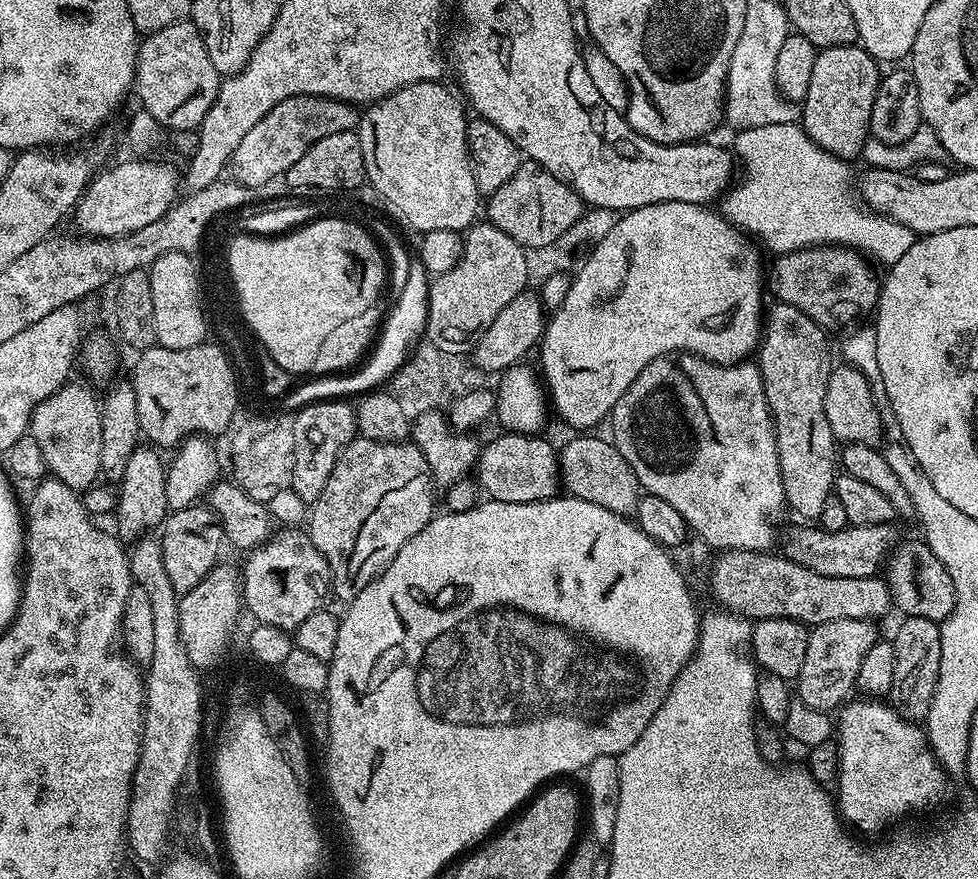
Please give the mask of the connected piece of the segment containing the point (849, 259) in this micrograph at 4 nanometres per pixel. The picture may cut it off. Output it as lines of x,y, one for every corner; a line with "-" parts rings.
821,244
799,248
796,252
781,252
773,260
776,261
772,268
770,264
771,295
773,292
779,303
798,306
802,314
810,314
810,318
814,318
814,322
818,322
818,326
825,330
851,329
876,307
880,297
881,277
876,277
877,269
853,248

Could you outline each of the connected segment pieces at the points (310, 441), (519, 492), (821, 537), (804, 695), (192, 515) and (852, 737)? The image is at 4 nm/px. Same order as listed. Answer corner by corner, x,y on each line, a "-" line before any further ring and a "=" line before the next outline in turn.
347,399
321,400
308,404
292,416
294,430
294,468
291,491
296,491
304,506
315,504
330,482
330,474
340,452
351,440
357,439
357,409
=
505,431
501,435
481,447
480,458
476,461
474,476
483,495
498,502
519,504
550,500
557,495
562,484
560,457
557,449
552,449
551,442
543,440
544,436
540,434
520,435
=
892,522
887,524
853,524
837,532
827,532
819,526
800,526
804,528
794,529
789,534
784,548
782,544
782,552
788,559
798,562
798,566
806,566
810,570
830,578
866,578
867,576
875,576
885,567
888,557
892,554
892,549
898,543
894,525
895,523
=
837,618
835,622
815,625
808,633
800,677
794,682
798,699
819,712
831,713
839,709
853,695
858,670
862,670
862,658
870,654
877,642
876,627
873,621
858,618
=
200,502
186,509
169,511
164,517
158,539
166,573
169,574
170,583
178,594
194,590
194,586
198,586
198,582
202,582
202,578
210,574
210,570
216,567
221,559
220,547
225,547
226,544
220,515
211,506
=
853,699
838,712
840,715
840,720
838,716
838,747
840,749
838,811
845,825
851,826
857,833
884,832
888,824
902,819
903,816
908,816
919,808
932,808
935,804
942,803
944,795
948,792
950,777
940,761
936,759
925,729
919,723
905,720
895,708
879,699
859,699

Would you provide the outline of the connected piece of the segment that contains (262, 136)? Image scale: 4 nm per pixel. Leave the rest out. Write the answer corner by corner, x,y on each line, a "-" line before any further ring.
291,96
286,102
274,106
274,110
265,114
262,122
257,122
246,138
238,142
238,150
234,150
230,161
231,179
253,190
266,187
271,180
279,181
290,166
294,166
294,162
314,146
314,142
330,138
330,134
353,131
360,118
357,105
344,100
331,100
325,96

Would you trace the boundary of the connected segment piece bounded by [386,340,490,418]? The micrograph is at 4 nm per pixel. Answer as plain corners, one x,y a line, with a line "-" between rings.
424,340
414,348
407,361
387,383
386,391
412,418
418,413
443,409
468,390
487,387
488,380
489,373
470,363
467,357
462,354
450,354
449,351
441,350

